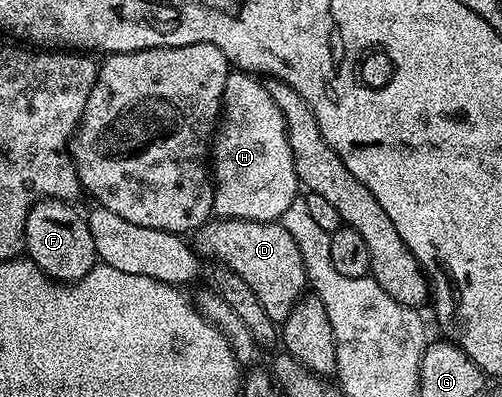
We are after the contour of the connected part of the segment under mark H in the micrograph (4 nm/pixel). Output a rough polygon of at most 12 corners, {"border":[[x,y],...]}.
{"border":[[228,73],[210,141],[212,210],[271,224],[298,199],[288,127]]}

